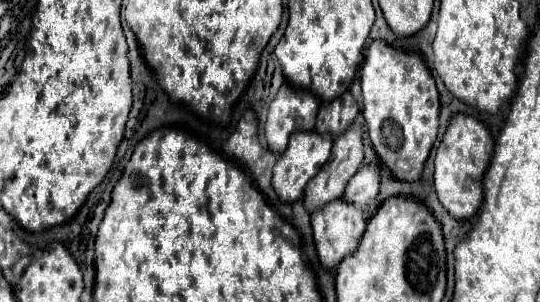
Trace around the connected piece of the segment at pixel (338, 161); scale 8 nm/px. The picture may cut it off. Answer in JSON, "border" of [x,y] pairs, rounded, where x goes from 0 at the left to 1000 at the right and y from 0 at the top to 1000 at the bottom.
{"border":[[[663,391],[656,397],[656,411],[648,411],[641,424],[641,437],[633,437],[626,457],[619,457],[619,483],[615,483],[615,510],[611,530],[600,543],[600,556],[581,583],[581,596],[570,603],[567,642],[563,642],[563,682],[581,702],[589,689],[596,689],[604,669],[626,656],[637,642],[637,623],[644,609],[644,596],[656,583],[656,570],[667,556],[670,530],[674,530],[674,503],[670,503],[670,444],[674,444],[674,404]]]}

